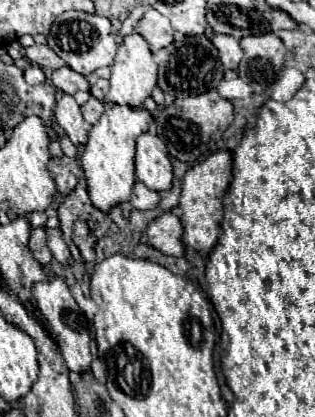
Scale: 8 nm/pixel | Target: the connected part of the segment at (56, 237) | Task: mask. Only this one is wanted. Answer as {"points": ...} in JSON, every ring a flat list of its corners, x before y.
{"points":[[54,228,54,230,46,230,46,234,48,234,48,240,46,240,46,244,48,244,48,248,50,248,50,252,52,252,52,256,58,260,58,262,62,262,62,264,66,264,68,262,68,258,70,258,70,250,68,250,68,244,64,242,64,238,62,238,62,232,58,230,58,228]]}

